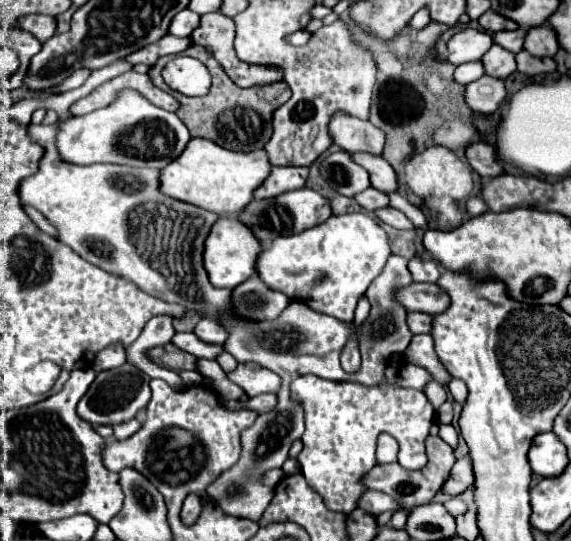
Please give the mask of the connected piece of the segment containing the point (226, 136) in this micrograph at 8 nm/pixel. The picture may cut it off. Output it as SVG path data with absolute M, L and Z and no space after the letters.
M191 45L183 51L183 55L189 55L189 57L195 57L199 61L207 61L207 69L209 73L213 75L213 87L209 89L209 95L203 95L203 97L185 97L181 93L175 93L171 91L171 87L163 81L161 77L161 71L165 67L165 63L169 63L173 57L163 57L157 61L157 65L151 67L149 75L151 75L151 81L175 95L175 99L179 99L183 103L183 107L177 111L177 117L185 123L185 127L191 131L193 137L207 137L215 143L219 143L221 147L227 147L231 151L255 151L255 149L263 149L265 143L271 139L273 135L273 111L277 107L281 107L285 101L289 101L291 97L291 89L285 81L279 81L279 83L273 83L273 85L267 85L267 87L249 87L249 89L243 89L243 87L237 87L229 77L227 73L223 71L223 67L217 63L217 59L201 45Z

